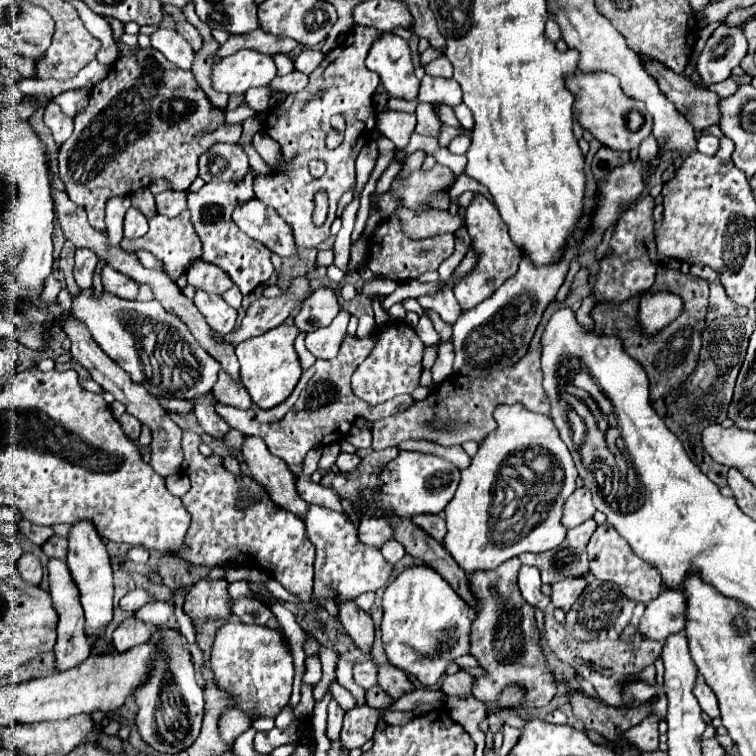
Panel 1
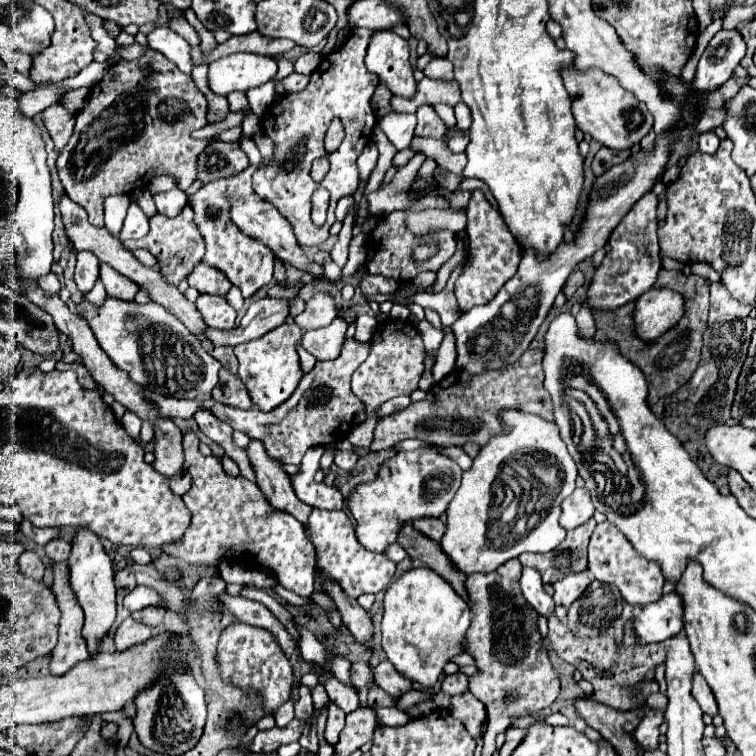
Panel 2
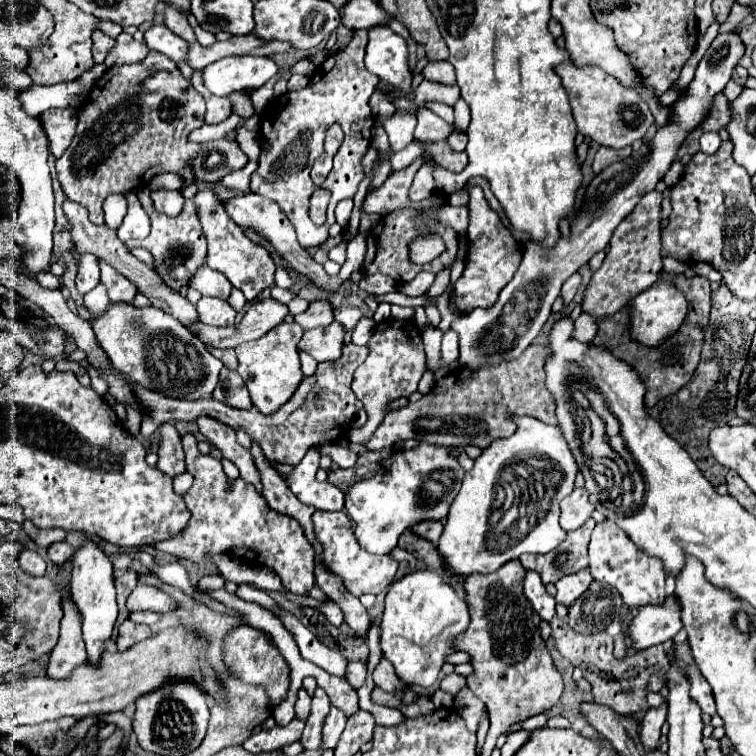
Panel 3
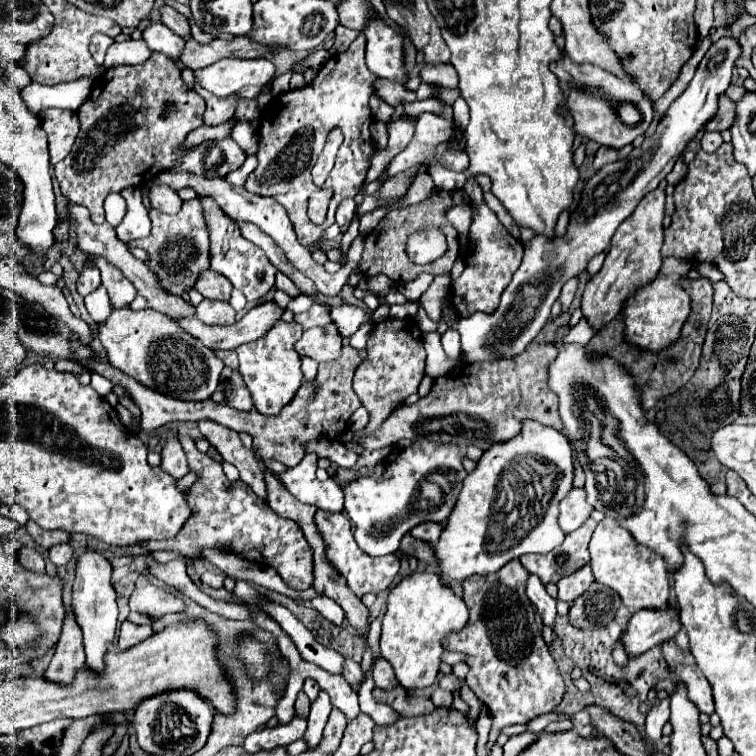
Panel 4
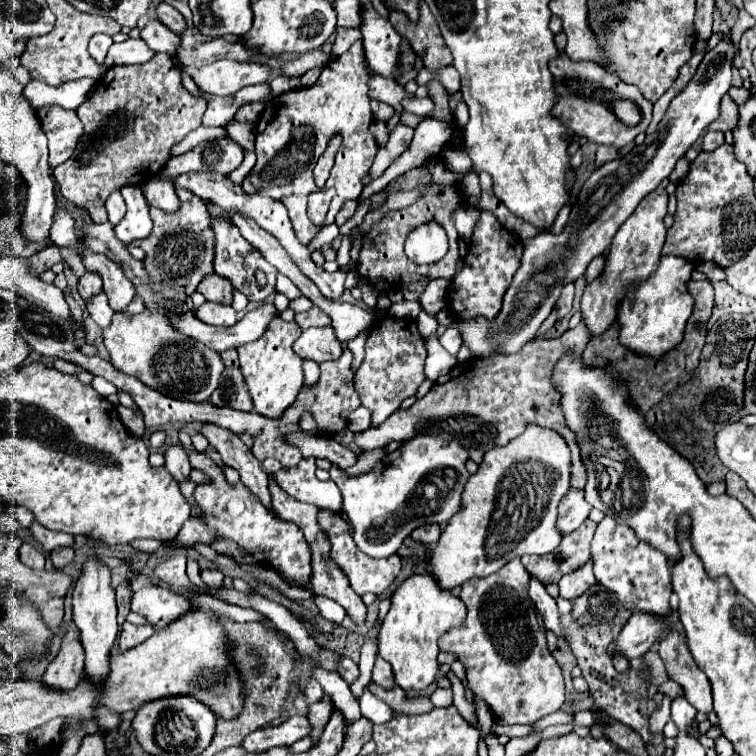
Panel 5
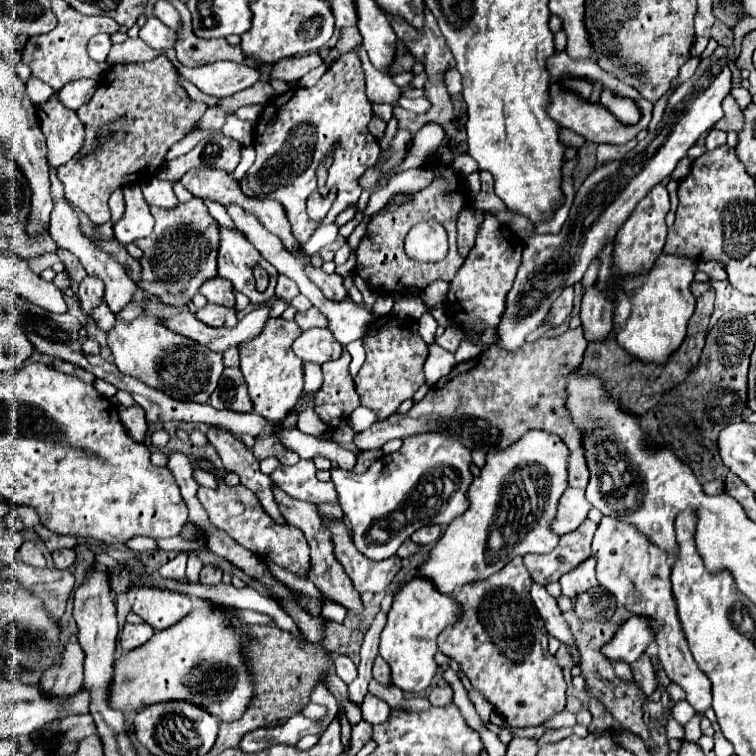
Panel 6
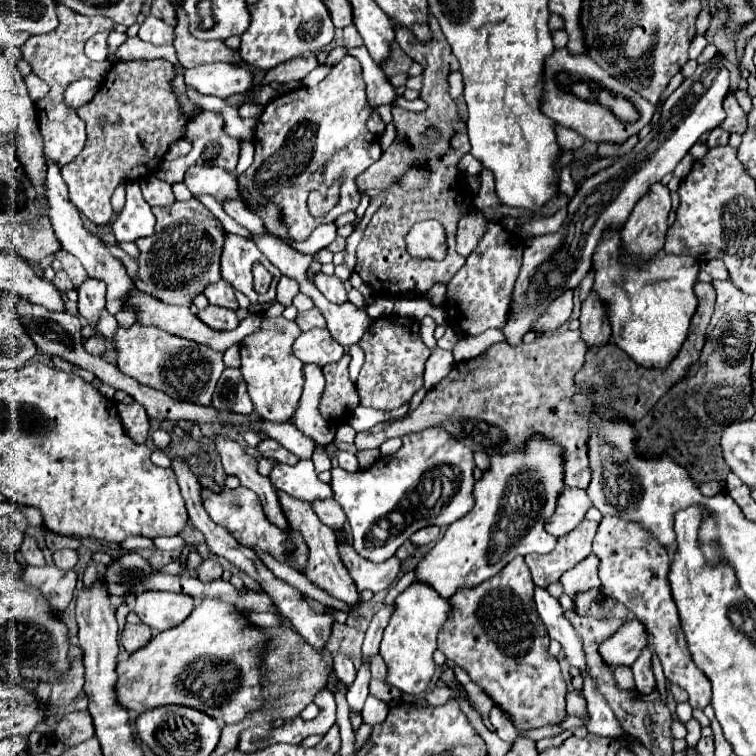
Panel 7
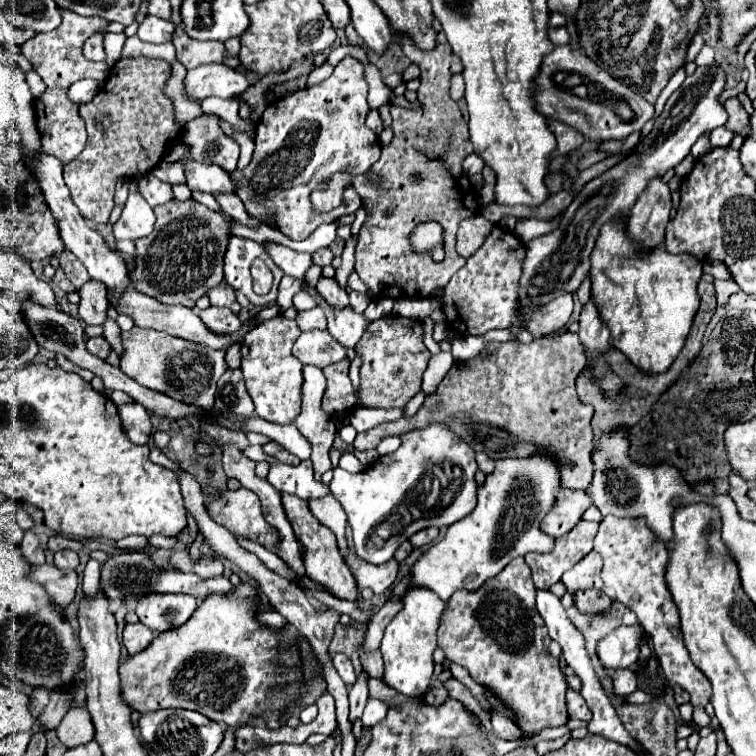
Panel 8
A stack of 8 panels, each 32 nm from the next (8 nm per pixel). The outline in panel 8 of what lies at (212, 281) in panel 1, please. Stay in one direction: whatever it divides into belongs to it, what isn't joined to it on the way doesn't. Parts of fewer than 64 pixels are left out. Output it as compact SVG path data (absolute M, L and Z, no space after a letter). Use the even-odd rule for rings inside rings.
M220 282L216 288L210 288L206 296L210 298L210 304L212 306L226 306L232 312L238 312L240 310L240 304L236 302L234 290L228 288L228 284L224 284L224 282Z

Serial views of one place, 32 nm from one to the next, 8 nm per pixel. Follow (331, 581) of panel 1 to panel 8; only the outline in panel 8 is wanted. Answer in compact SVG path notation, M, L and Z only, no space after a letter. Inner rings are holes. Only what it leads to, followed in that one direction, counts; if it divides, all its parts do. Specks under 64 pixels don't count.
M350 548L346 550L346 558L344 562L348 564L352 576L356 578L356 584L358 584L358 590L364 590L364 588L370 588L374 594L382 594L386 592L392 582L396 580L396 572L398 572L398 560L392 558L384 564L370 564L366 560L362 560L360 556L356 556Z

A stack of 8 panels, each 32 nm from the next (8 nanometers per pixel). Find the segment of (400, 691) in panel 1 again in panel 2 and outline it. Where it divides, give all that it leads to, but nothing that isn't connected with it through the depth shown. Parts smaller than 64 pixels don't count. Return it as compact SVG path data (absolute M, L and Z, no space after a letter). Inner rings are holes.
M388 660L380 662L380 664L374 668L374 672L376 672L376 684L378 684L382 690L386 690L390 696L400 698L404 692L410 690L410 680L404 678L398 670L394 670L394 666L392 666Z

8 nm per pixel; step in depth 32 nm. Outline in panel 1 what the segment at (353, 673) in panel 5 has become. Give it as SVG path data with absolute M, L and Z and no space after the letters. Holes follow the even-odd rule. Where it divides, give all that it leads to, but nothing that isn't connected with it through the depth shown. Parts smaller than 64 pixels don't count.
M372 660L354 664L354 680L356 684L360 684L362 688L372 688L378 684L378 666Z

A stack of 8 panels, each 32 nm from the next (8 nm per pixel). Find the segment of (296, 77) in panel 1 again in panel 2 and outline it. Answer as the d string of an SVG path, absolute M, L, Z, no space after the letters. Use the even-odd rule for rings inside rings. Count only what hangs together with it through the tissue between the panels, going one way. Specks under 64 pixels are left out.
M292 72L290 76L286 76L286 78L282 78L282 80L276 80L274 84L276 84L276 86L278 86L278 84L284 86L286 92L298 92L298 90L302 90L302 88L308 84L308 76Z

